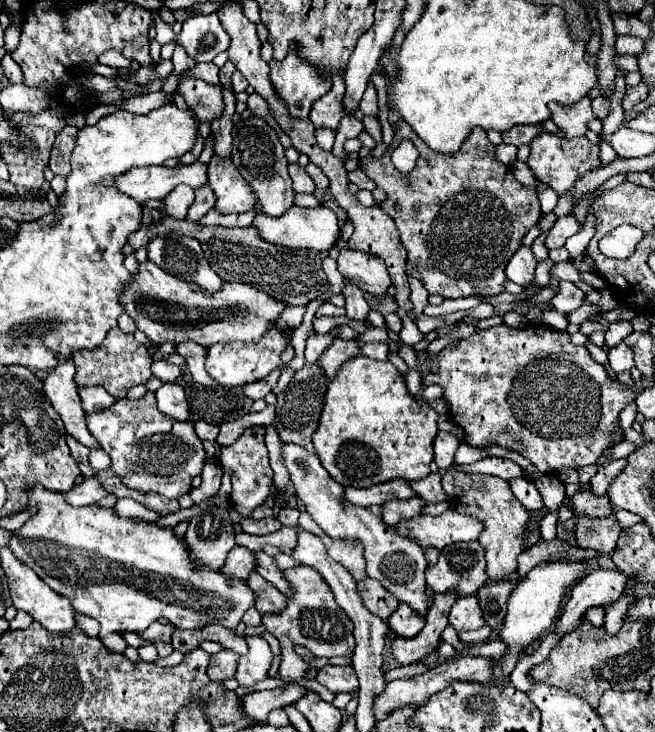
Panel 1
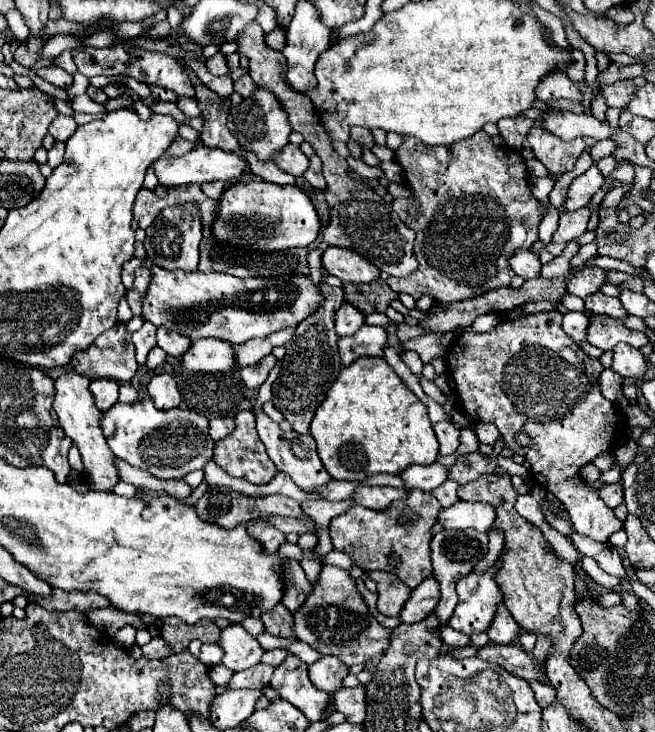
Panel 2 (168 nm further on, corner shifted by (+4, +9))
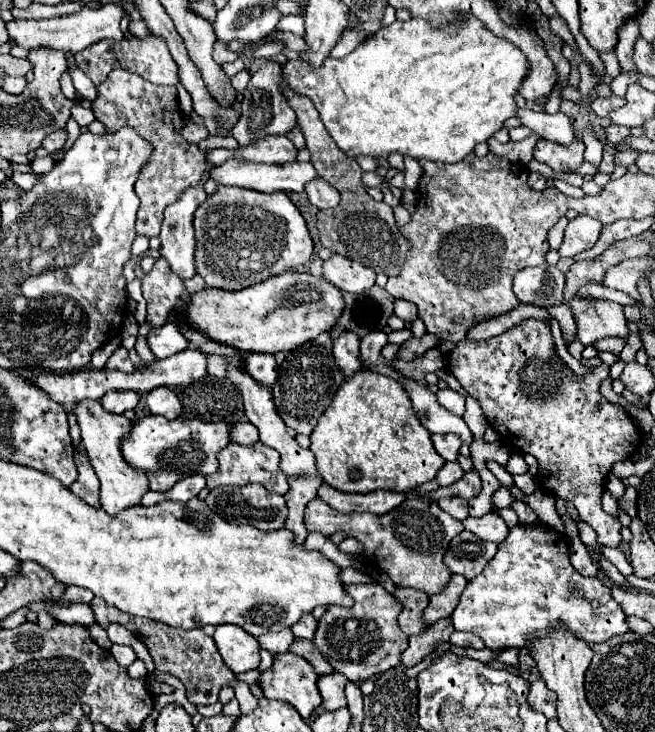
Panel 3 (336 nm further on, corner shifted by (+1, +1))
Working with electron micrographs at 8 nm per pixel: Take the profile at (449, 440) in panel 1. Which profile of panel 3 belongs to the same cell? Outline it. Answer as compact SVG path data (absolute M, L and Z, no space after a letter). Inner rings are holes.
M432 434L434 450L448 462L454 462L458 458L458 450L462 446L462 440L454 434Z

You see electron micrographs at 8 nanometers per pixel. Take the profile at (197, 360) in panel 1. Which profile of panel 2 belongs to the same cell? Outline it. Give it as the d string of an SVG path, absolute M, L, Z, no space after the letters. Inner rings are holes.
M159 328L157 330L157 346L163 348L167 354L179 358L179 356L183 356L183 352L187 352L187 348L191 346L191 340L187 340L187 336L179 336L179 332Z

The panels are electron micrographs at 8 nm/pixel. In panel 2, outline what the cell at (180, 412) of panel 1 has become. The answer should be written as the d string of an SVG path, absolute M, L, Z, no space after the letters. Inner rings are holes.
M159 374L159 376L153 376L149 386L149 396L153 398L155 406L159 410L169 410L169 408L177 408L179 402L181 402L181 394L179 394L179 388L177 388L177 382L173 376L169 374Z

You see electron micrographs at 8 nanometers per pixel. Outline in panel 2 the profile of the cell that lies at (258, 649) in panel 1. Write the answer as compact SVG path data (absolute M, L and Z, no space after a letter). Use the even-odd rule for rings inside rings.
M231 624L229 628L223 628L219 646L225 650L221 662L231 672L241 672L257 666L263 656L263 648L259 646L259 642L249 632L245 632L241 624Z

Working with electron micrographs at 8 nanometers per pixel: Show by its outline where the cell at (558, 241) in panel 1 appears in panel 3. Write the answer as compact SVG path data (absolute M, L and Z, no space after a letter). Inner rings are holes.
M576 216L574 220L570 220L570 224L566 228L564 242L562 242L558 254L572 258L584 250L590 250L600 236L600 228L602 228L602 222L598 222L594 218Z

